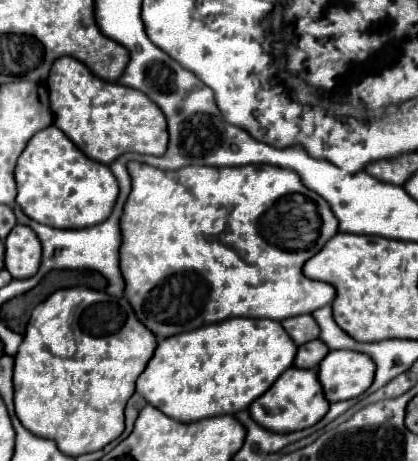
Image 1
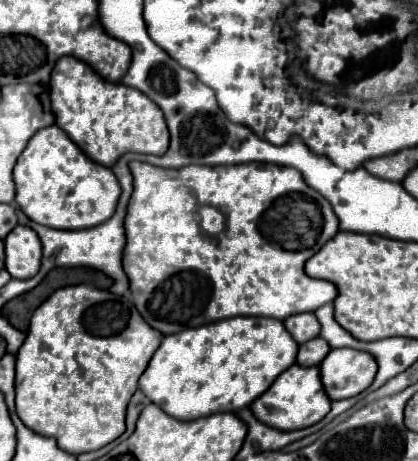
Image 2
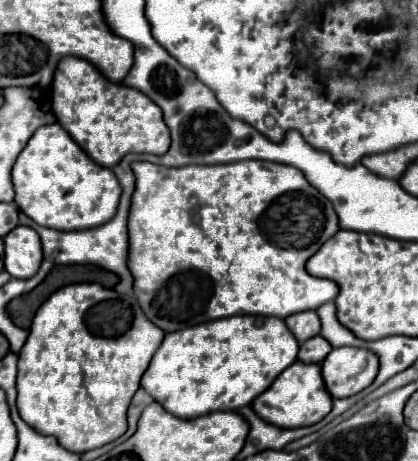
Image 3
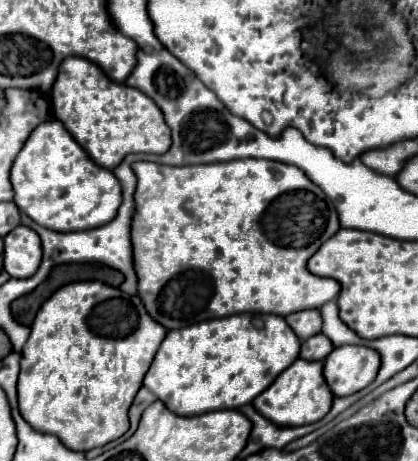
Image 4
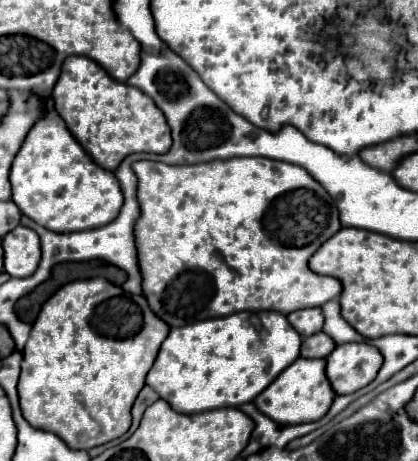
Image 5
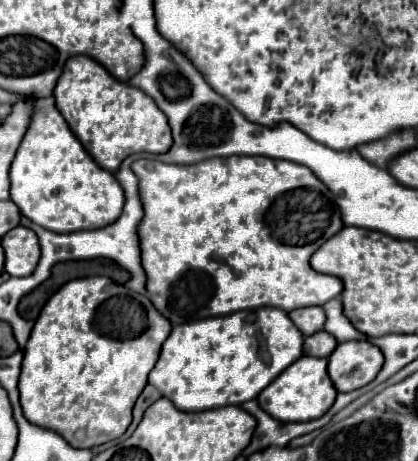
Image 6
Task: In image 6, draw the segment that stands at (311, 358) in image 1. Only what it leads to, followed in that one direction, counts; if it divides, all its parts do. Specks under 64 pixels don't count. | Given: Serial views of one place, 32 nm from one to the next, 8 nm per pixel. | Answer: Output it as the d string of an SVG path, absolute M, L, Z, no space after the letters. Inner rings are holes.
M320 330L320 332L304 338L304 352L302 354L304 356L316 356L316 358L328 358L334 348L336 348L334 336Z

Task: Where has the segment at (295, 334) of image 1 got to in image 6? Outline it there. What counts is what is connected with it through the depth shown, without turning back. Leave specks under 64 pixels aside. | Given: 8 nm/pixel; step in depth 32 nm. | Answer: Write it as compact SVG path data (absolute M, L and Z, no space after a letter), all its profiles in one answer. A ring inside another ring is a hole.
M308 306L308 308L298 308L298 310L292 310L288 314L288 318L292 318L292 322L296 324L296 328L304 334L304 336L310 336L312 332L318 332L324 328L324 310L320 306Z

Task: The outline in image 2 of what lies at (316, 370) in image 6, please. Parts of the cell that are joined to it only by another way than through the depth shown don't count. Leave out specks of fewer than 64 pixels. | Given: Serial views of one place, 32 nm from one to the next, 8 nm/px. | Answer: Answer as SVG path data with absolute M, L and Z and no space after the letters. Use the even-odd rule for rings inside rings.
M294 364L274 380L268 392L264 392L252 402L250 410L262 424L282 432L290 432L290 430L300 430L320 422L330 412L330 400L328 396L324 396L318 368L302 368Z

